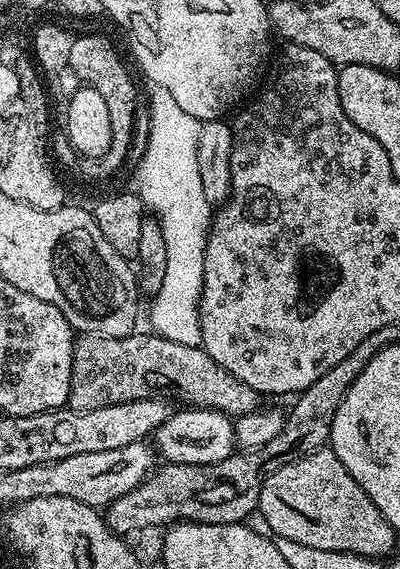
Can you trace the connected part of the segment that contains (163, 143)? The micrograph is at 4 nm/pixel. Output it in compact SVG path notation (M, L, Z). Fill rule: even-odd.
M158 86L151 92L153 94L148 98L148 140L146 136L142 146L138 184L141 200L160 222L162 236L166 236L166 277L162 279L162 288L158 288L151 299L151 329L166 340L174 340L174 344L200 346L200 293L204 287L204 249L214 217L213 207L206 200L206 192L202 192L202 176L198 172L198 136L202 124L194 116L182 112L182 108L178 108L178 100L174 100L174 96L166 92L166 88Z

